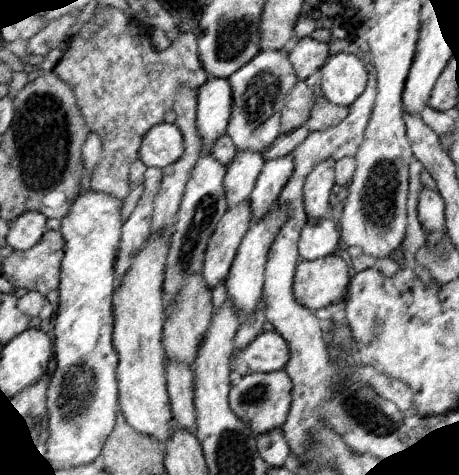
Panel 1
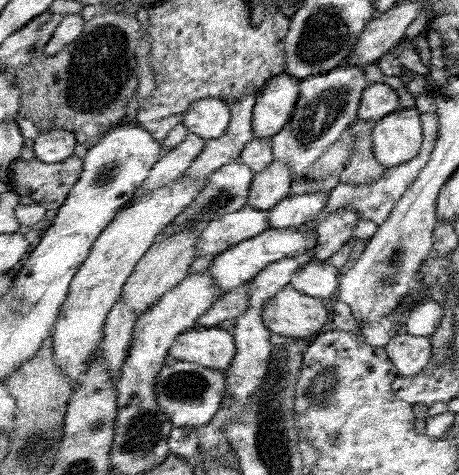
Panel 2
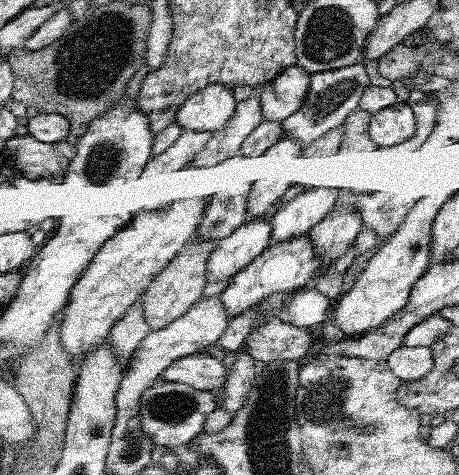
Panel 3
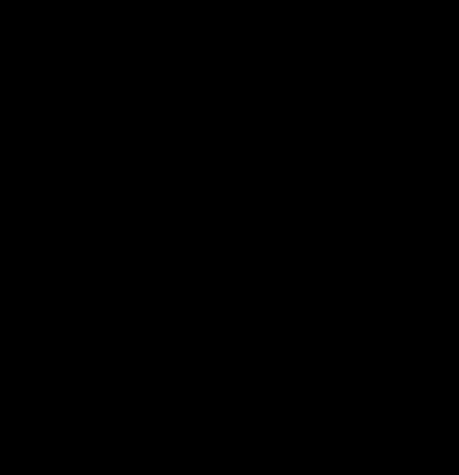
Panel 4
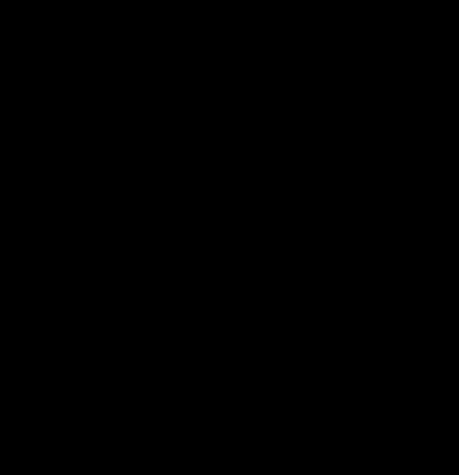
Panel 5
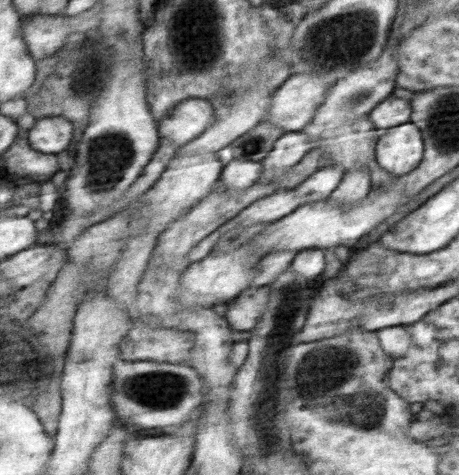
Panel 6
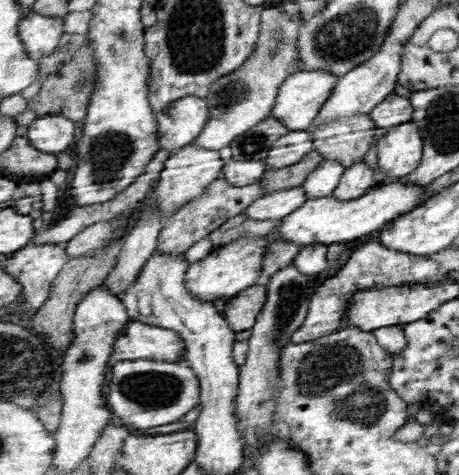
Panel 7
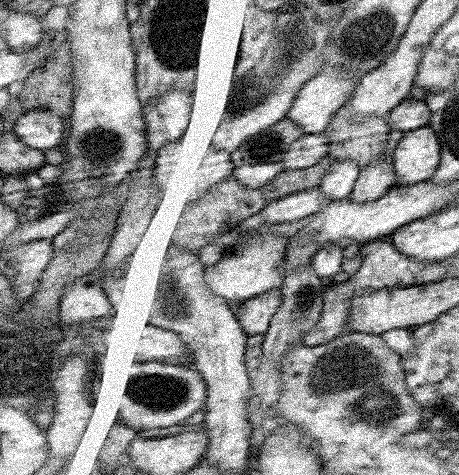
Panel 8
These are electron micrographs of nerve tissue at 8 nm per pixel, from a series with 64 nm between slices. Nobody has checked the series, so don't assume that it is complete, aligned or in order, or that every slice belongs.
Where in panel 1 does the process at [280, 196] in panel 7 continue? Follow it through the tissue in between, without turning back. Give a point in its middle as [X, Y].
[227, 238]

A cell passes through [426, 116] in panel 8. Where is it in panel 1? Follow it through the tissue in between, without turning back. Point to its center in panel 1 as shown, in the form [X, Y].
[309, 56]

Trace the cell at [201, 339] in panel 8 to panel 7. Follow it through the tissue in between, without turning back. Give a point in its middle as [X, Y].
[162, 298]

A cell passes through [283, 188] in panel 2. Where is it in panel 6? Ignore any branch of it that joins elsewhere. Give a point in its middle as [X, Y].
[290, 151]

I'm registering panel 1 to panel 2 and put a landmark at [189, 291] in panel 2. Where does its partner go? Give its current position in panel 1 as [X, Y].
[221, 313]

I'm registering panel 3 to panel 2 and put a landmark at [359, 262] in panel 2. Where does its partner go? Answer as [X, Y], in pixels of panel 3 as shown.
[354, 286]

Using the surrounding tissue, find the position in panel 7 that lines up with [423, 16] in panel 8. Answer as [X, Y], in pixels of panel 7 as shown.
[408, 12]

